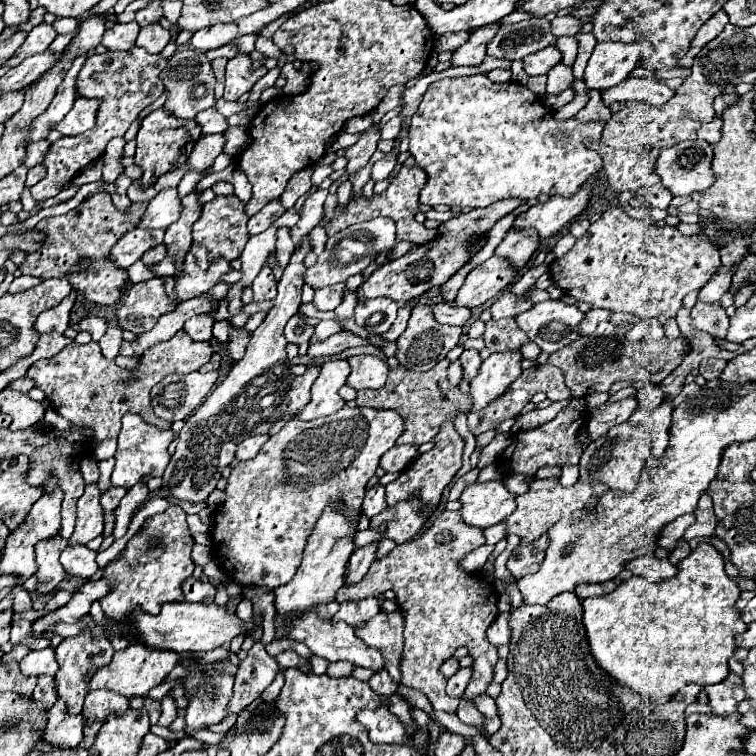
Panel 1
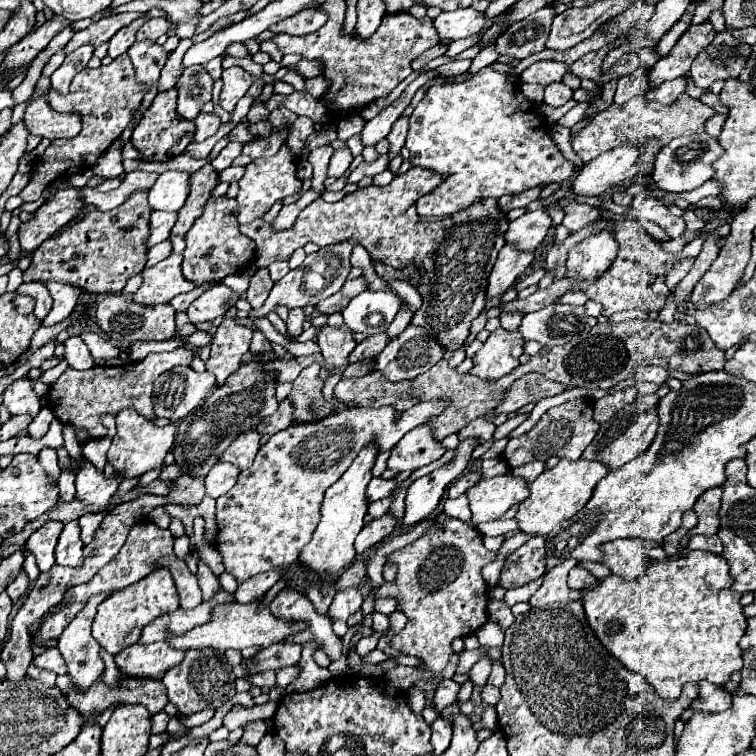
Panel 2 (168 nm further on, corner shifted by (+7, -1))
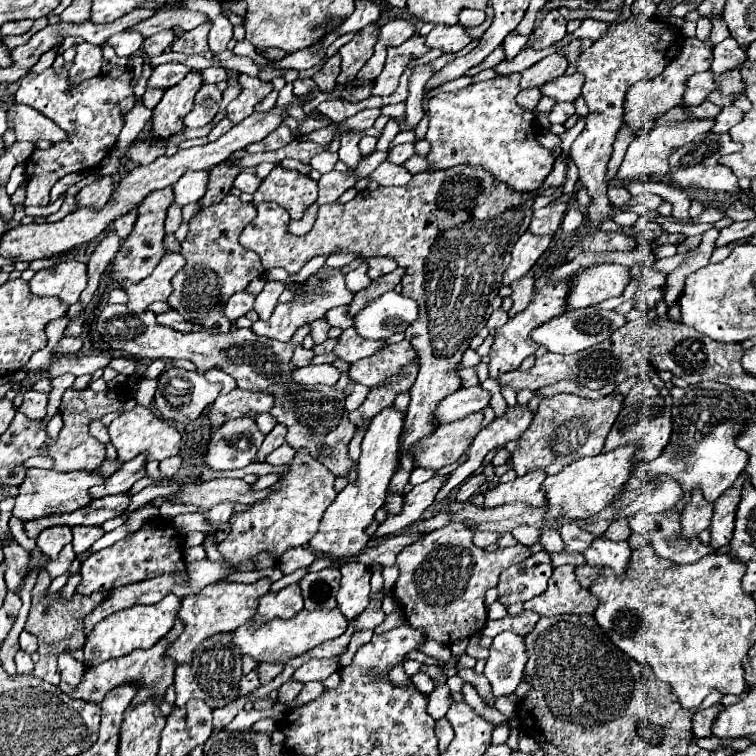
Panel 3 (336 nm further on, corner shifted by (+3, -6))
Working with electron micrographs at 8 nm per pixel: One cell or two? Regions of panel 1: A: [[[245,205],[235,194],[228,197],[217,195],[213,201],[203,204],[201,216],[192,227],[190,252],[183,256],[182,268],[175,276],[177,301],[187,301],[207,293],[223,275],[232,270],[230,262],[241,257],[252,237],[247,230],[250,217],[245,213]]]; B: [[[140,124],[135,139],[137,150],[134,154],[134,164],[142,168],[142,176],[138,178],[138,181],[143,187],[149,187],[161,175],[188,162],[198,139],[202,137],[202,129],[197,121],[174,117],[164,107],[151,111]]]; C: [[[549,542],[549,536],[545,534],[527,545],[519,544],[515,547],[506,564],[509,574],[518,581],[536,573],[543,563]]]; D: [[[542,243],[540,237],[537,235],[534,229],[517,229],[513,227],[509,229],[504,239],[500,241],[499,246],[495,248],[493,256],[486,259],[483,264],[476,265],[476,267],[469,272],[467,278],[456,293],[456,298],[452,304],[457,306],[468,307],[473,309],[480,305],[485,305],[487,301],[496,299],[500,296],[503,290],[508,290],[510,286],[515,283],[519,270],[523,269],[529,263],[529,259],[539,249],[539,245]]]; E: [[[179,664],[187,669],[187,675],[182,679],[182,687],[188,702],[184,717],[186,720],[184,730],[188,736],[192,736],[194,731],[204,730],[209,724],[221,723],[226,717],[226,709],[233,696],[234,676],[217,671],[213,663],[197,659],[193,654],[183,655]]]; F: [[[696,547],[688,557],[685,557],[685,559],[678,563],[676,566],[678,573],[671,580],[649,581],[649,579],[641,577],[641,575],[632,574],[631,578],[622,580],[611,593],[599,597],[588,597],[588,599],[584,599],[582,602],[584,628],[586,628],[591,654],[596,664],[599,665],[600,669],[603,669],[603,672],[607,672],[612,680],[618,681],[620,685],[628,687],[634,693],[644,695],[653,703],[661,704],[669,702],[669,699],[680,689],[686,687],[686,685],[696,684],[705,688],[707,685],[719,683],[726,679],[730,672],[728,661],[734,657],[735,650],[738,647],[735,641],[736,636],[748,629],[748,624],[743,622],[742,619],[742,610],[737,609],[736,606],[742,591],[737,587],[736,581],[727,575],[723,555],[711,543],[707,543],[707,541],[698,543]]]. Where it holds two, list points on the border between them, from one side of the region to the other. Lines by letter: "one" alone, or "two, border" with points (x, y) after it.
A: two, border (189, 252), (201, 269), (206, 269), (220, 257), (229, 262)
B: one
C: one
D: two, border (493, 254), (504, 256), (518, 270)
E: one
F: one

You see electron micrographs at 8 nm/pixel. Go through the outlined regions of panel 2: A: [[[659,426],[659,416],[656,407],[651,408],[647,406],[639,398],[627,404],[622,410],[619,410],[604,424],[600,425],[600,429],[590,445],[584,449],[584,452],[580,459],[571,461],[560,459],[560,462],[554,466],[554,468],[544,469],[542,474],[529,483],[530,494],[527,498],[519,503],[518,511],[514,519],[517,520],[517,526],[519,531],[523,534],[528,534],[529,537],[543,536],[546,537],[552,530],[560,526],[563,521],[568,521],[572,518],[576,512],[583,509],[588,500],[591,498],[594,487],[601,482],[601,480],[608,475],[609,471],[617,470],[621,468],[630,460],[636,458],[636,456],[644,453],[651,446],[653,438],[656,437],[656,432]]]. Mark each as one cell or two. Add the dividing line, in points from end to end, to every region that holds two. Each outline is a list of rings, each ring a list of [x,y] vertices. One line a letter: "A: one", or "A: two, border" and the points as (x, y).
A: two, border (581, 457), (600, 461), (609, 470)

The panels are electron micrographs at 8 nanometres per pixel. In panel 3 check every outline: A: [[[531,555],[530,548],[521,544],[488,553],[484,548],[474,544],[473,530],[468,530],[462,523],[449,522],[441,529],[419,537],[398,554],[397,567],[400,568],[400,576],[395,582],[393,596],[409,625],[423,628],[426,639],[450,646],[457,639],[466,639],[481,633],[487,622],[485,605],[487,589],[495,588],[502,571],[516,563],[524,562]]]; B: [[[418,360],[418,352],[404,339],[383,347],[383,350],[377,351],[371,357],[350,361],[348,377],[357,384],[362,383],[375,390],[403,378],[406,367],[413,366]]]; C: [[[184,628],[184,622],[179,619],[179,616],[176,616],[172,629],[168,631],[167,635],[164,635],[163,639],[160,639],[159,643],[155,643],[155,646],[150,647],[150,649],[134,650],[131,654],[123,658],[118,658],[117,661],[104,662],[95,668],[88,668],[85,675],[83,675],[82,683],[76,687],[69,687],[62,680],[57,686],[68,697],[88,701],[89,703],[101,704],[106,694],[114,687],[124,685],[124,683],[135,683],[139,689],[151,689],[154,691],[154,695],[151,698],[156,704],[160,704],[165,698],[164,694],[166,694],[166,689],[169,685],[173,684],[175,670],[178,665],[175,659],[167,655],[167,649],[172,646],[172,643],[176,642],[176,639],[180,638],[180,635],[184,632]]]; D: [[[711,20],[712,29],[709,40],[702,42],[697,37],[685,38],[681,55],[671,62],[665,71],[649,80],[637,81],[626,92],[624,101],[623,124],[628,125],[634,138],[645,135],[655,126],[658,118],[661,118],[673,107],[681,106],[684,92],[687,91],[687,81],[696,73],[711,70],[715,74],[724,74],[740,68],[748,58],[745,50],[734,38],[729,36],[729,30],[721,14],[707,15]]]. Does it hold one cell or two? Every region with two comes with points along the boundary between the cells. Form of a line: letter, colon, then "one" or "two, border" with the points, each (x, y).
A: one
B: one
C: one
D: two, border (729, 37), (718, 42), (712, 48), (711, 69)

